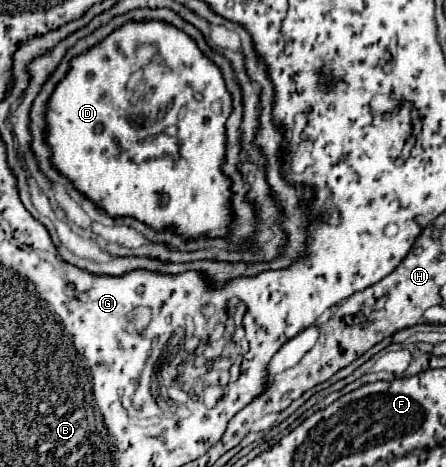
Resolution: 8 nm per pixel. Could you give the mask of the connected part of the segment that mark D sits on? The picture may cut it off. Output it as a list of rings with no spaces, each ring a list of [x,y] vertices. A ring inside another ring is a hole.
[[[129,21],[123,25],[123,37],[121,37],[121,27],[115,29],[111,35],[107,35],[101,43],[93,45],[89,51],[85,51],[83,55],[77,55],[71,59],[69,63],[69,71],[67,75],[55,85],[47,107],[45,107],[45,143],[51,149],[51,163],[53,167],[67,177],[75,189],[85,195],[87,199],[93,201],[93,205],[101,211],[105,211],[109,217],[117,219],[117,217],[133,217],[137,221],[143,221],[145,225],[149,225],[155,231],[163,231],[163,229],[173,229],[173,233],[177,233],[179,237],[183,237],[185,241],[191,239],[199,239],[199,237],[227,237],[229,235],[229,225],[235,219],[235,211],[231,207],[231,197],[233,197],[233,183],[231,179],[223,173],[223,163],[225,163],[225,147],[227,147],[227,137],[225,137],[225,113],[231,113],[231,95],[225,89],[225,79],[219,71],[219,67],[197,47],[197,43],[181,29],[173,27],[171,23],[165,21]],[[215,101],[223,101],[223,113],[219,117],[213,117],[215,113],[211,111],[211,105]],[[175,103],[175,109],[181,105],[187,105],[187,115],[183,121],[179,121],[179,131],[177,135],[169,137],[163,133],[163,125],[161,127],[153,127],[153,123],[159,123],[167,109]]]

